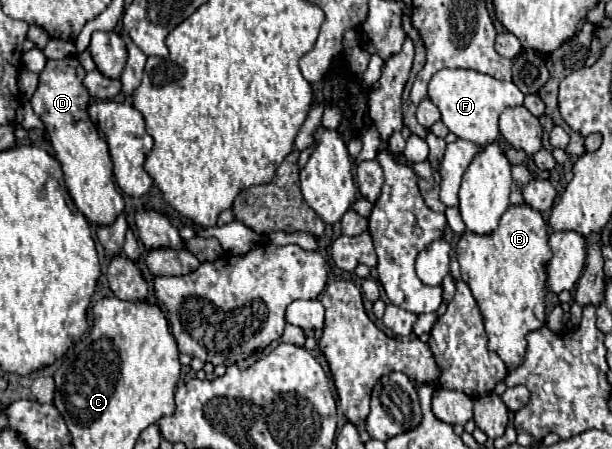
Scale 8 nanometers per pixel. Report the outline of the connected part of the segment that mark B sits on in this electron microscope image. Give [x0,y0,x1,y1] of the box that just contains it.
[456,204,550,372]

